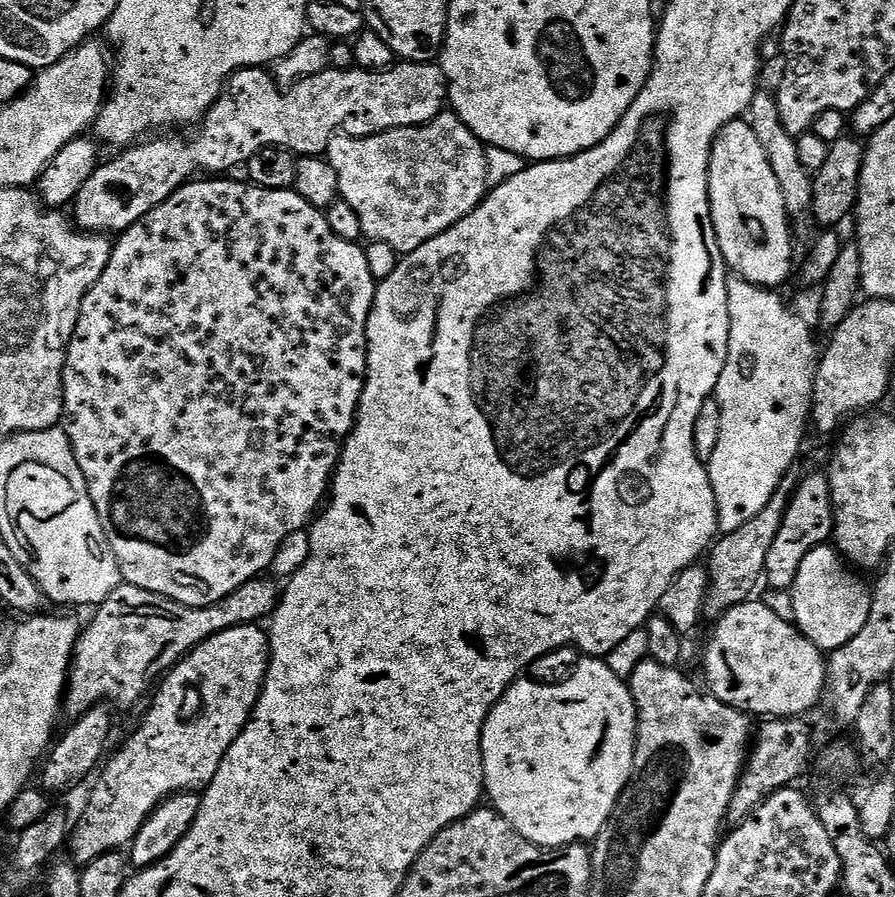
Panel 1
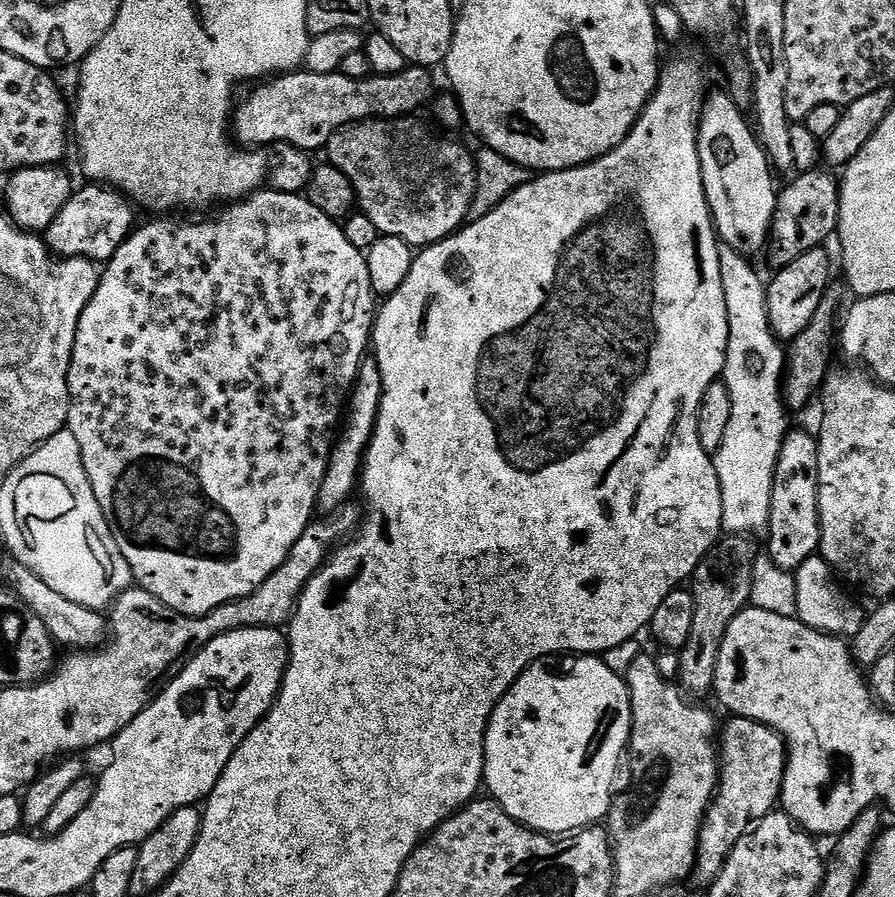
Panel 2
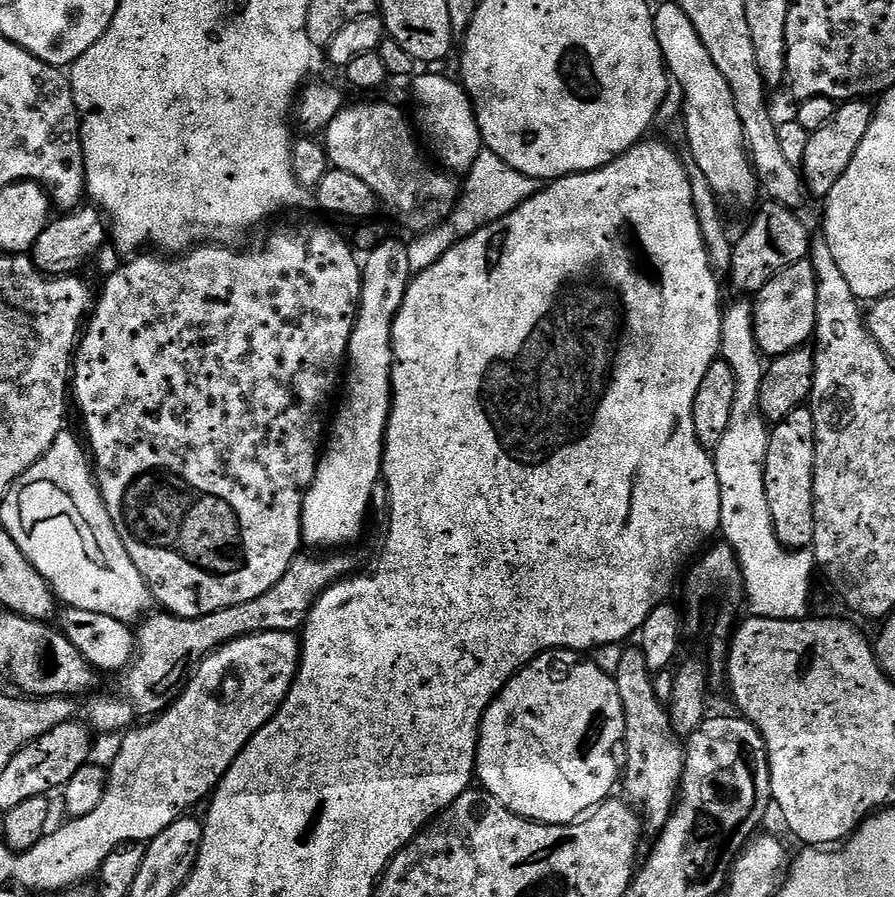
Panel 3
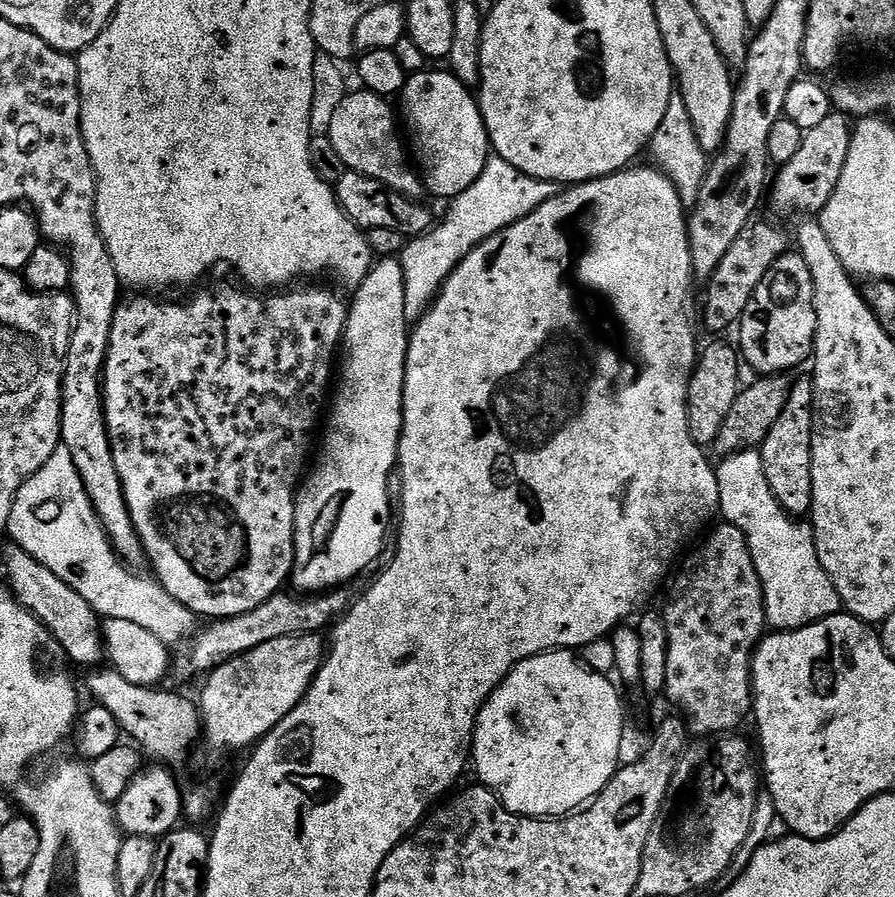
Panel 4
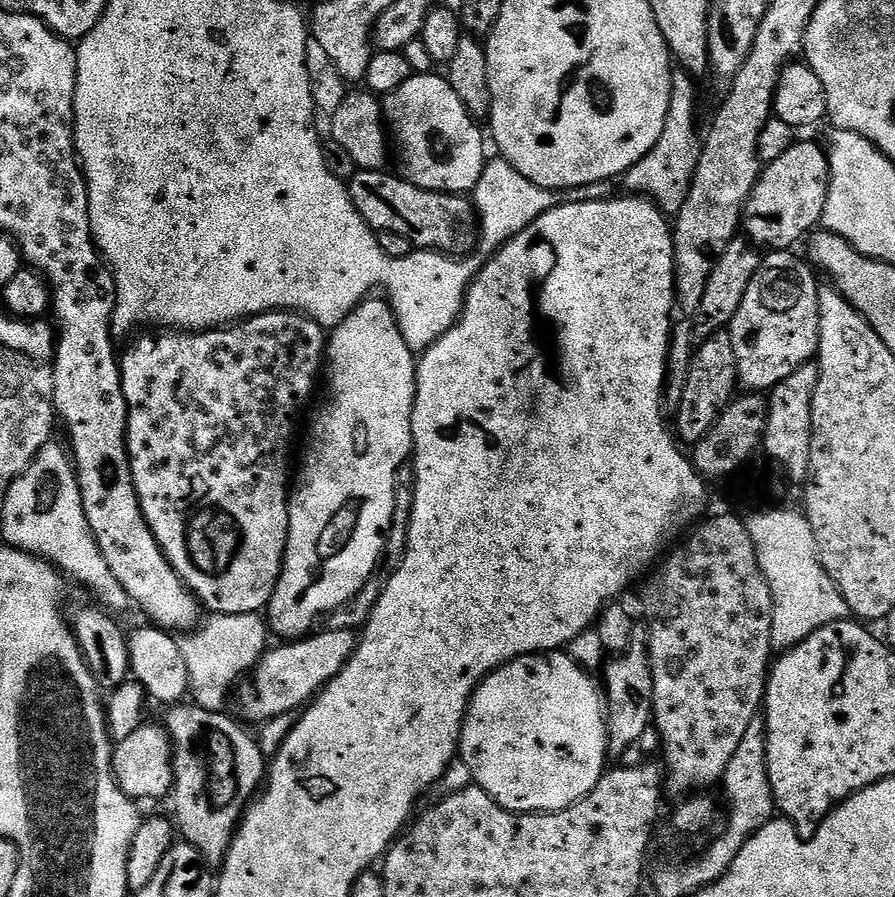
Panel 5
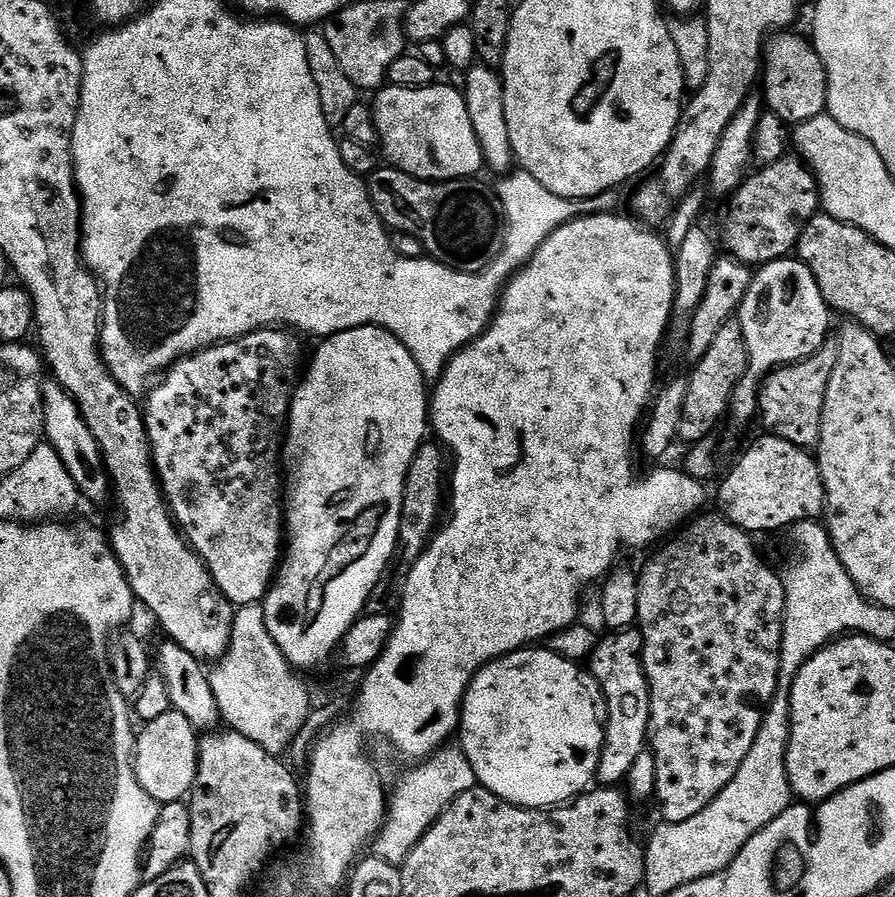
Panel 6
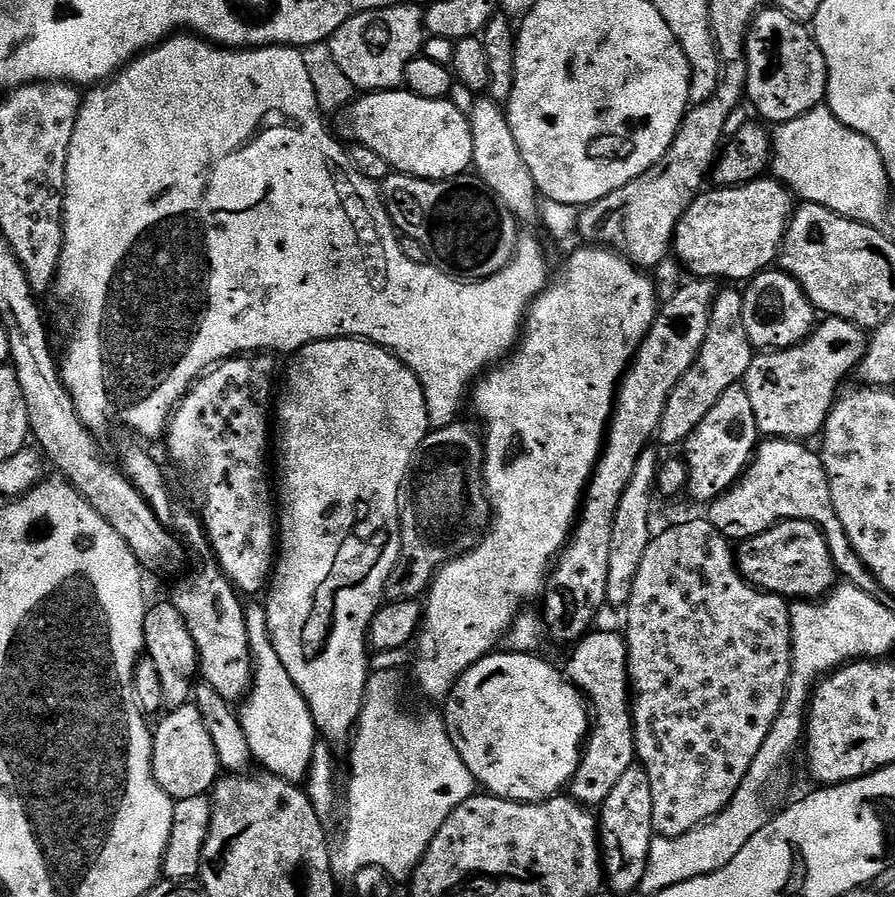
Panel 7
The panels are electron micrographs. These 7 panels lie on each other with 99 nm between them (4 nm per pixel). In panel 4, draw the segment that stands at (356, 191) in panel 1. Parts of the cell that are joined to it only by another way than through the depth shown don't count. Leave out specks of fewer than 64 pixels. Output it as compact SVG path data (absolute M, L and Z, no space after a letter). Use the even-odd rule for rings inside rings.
M349 91L331 119L327 135L334 150L338 150L338 158L342 158L347 171L374 178L399 196L423 197L426 192L425 186L421 177L408 169L408 156L404 153L404 144L400 141L399 134L396 133L398 116L395 111L392 113L392 108L388 105L391 103L373 92L359 91Z

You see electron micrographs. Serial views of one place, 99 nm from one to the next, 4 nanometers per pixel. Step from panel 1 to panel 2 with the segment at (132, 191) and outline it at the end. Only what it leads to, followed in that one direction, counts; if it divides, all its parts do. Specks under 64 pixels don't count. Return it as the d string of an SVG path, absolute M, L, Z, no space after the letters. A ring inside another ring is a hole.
M409 66L393 76L371 75L365 80L346 78L340 72L330 74L314 74L307 70L297 70L287 74L281 74L275 78L265 79L257 83L256 88L244 101L237 103L234 108L234 136L241 145L256 150L265 144L292 144L296 148L302 148L305 152L315 153L315 148L323 149L328 139L341 128L347 128L349 124L358 124L361 120L373 118L408 118L416 112L424 103L433 99L432 75L429 69L419 66ZM95 182L85 185L85 188L77 187L66 206L62 206L58 218L54 218L48 227L46 243L61 258L81 256L83 260L107 262L118 246L122 246L122 242L132 235L137 223L137 209L124 193L117 192L111 186L101 186Z

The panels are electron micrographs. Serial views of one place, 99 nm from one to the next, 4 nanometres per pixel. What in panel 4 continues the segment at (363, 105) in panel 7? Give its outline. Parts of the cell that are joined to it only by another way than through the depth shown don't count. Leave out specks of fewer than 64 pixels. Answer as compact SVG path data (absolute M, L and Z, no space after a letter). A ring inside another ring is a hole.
M451 71L411 73L400 95L401 117L415 133L419 171L429 195L451 200L478 180L490 159L491 144L479 103Z

